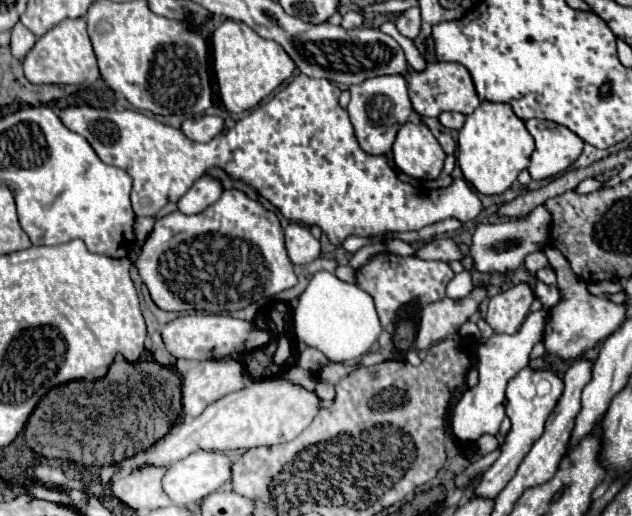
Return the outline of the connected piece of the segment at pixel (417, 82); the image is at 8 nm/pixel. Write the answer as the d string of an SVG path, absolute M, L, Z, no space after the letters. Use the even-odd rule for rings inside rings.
M455 62L427 64L425 72L411 70L407 74L407 82L409 82L409 98L413 102L413 110L423 118L439 116L441 112L447 112L447 110L449 112L455 110L455 112L461 112L461 114L469 116L481 104L469 70L461 64L455 64Z

